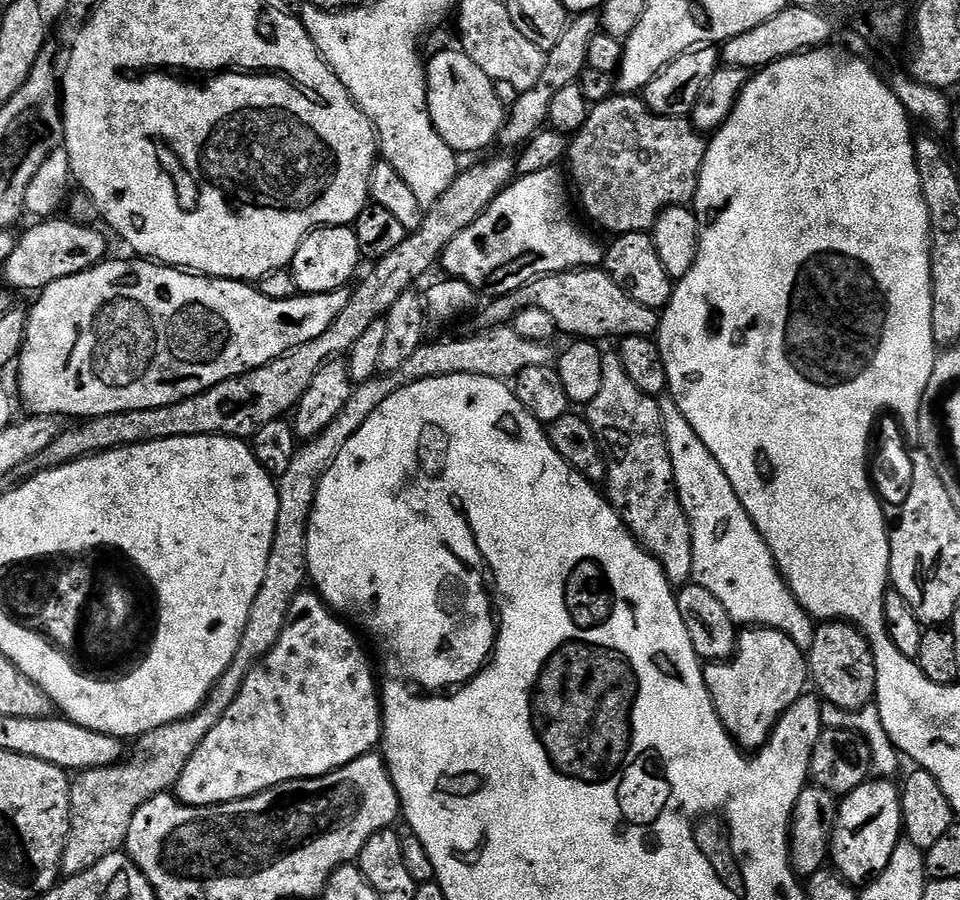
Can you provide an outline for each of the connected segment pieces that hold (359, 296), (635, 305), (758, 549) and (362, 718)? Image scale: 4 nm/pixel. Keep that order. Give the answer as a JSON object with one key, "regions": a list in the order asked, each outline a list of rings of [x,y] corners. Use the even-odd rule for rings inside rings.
{"regions":[[[[511,155],[508,156],[496,156],[489,164],[476,164],[465,172],[464,169],[457,171],[446,194],[442,194],[442,198],[438,198],[438,202],[425,211],[422,226],[410,232],[402,246],[386,254],[386,258],[375,261],[372,269],[365,274],[364,281],[356,289],[351,289],[346,306],[342,306],[342,314],[332,323],[330,330],[326,330],[326,334],[318,334],[318,338],[298,346],[293,352],[272,360],[266,366],[226,378],[226,382],[218,382],[218,386],[202,394],[194,394],[182,402],[85,419],[81,428],[69,427],[61,436],[54,438],[46,450],[42,450],[38,457],[39,467],[66,466],[75,460],[96,456],[99,452],[166,438],[233,436],[235,440],[247,441],[258,434],[262,426],[285,419],[299,404],[302,394],[310,390],[314,374],[318,374],[324,364],[351,352],[354,342],[358,342],[358,338],[370,330],[372,323],[383,320],[390,306],[394,306],[402,294],[413,291],[412,283],[422,279],[431,270],[432,263],[435,260],[437,263],[443,257],[446,246],[450,246],[450,242],[454,242],[462,230],[470,227],[492,205],[494,198],[498,198],[498,194],[512,183],[516,176],[516,161]]],[[[603,267],[574,268],[566,272],[556,272],[552,276],[541,276],[540,279],[532,281],[531,284],[522,287],[517,292],[508,292],[505,296],[497,296],[487,301],[489,304],[484,309],[481,307],[480,324],[481,329],[499,328],[507,325],[516,313],[523,308],[541,308],[550,318],[554,318],[557,329],[564,332],[568,338],[579,338],[593,342],[604,342],[607,336],[623,338],[625,336],[651,336],[655,337],[660,331],[661,313],[650,306],[642,306],[642,302],[634,302],[614,278],[610,278]]],[[[665,394],[659,397],[659,402],[666,446],[674,466],[676,493],[692,527],[691,583],[710,590],[738,626],[773,628],[806,650],[814,642],[817,625],[788,588],[762,534],[758,534],[742,502],[738,502],[730,478],[726,478],[714,454],[706,450],[702,438],[694,434],[694,426],[686,422],[674,398]]],[[[302,590],[297,594],[278,643],[248,673],[236,701],[218,718],[214,730],[202,738],[198,750],[190,754],[190,762],[186,762],[186,770],[182,770],[174,789],[176,799],[187,808],[214,808],[218,804],[251,800],[259,792],[291,780],[325,776],[369,755],[382,740],[382,692],[373,661],[368,661],[359,639],[325,604],[319,592]]]]}

